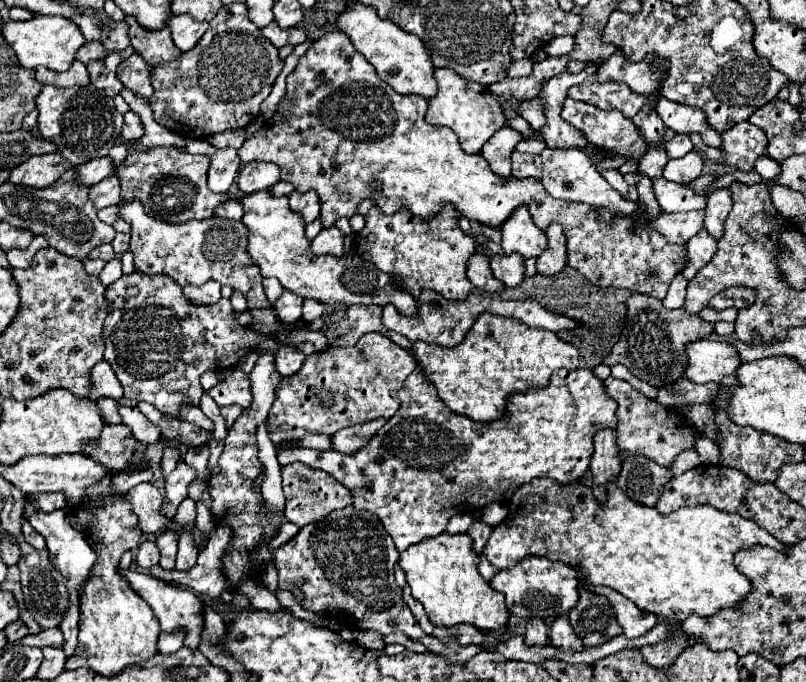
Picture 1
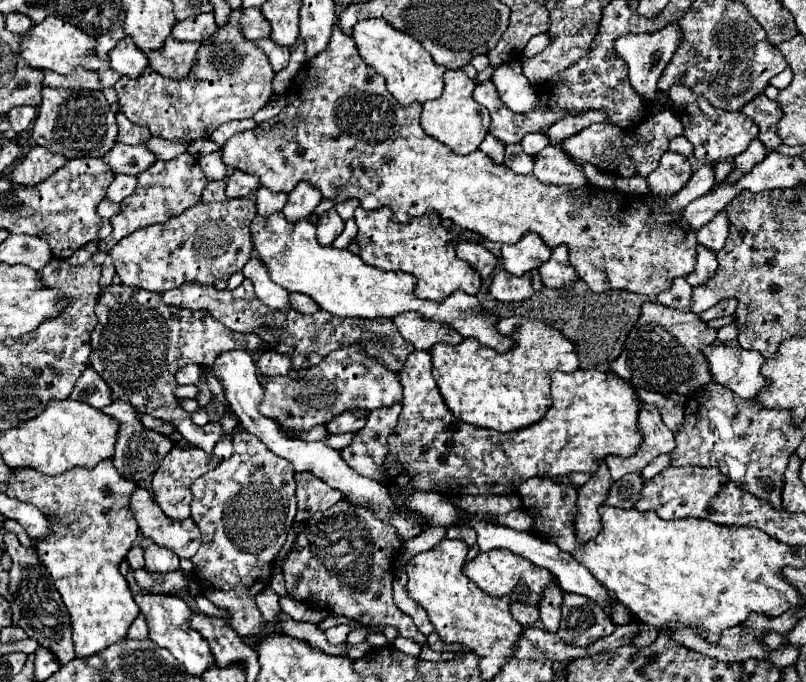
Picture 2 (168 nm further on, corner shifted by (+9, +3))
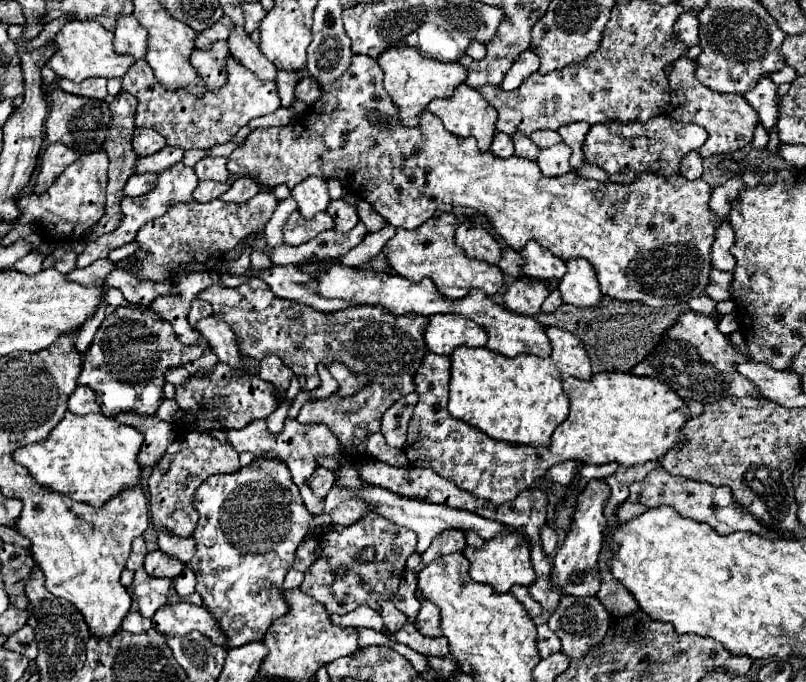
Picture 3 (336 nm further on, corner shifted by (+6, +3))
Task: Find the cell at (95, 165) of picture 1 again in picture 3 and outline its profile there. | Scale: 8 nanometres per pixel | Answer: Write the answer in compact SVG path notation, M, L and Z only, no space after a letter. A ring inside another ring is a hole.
M165 146L163 150L151 154L151 156L137 156L137 162L135 162L135 172L137 174L145 174L145 172L163 172L167 170L171 164L179 162L183 158L183 150L181 148L171 148L171 146Z

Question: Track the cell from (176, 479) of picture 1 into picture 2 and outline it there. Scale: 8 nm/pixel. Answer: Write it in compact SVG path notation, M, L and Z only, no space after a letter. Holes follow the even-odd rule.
M174 446L168 456L162 460L160 468L154 472L152 478L152 494L156 504L162 508L162 512L170 518L176 520L184 520L190 518L190 500L192 500L192 492L190 486L196 478L200 478L202 474L206 474L208 470L216 468L220 464L220 458L216 458L214 454L206 454L200 448L188 448L188 446Z

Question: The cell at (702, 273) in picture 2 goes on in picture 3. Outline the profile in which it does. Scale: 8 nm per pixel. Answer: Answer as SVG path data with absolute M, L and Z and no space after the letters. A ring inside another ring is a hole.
M711 268L709 272L709 284L705 288L705 294L709 298L713 298L715 302L721 302L721 300L729 300L729 288L731 284L731 272L723 272L723 270L717 270L717 268Z

